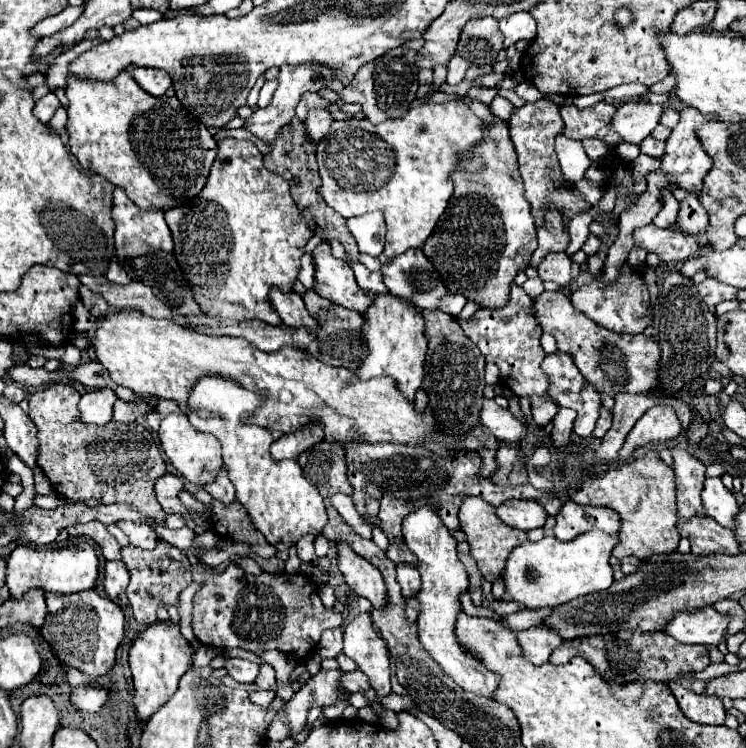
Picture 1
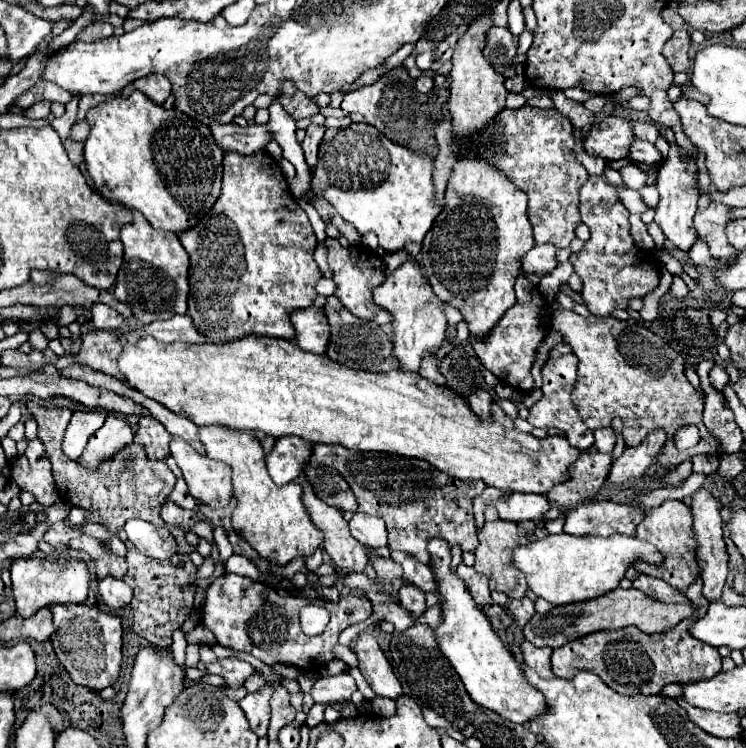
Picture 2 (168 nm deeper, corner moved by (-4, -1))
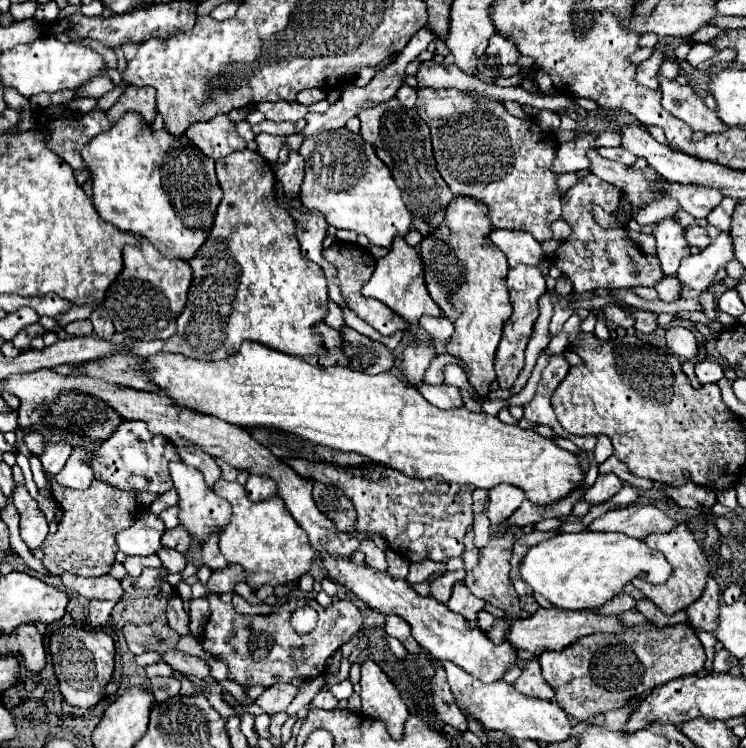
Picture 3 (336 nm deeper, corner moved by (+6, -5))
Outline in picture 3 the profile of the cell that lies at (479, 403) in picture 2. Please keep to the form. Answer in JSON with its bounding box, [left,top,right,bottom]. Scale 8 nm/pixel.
[418,384,462,410]

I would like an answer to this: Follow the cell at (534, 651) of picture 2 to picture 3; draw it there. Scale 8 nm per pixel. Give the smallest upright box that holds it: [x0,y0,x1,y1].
[514,660,554,700]

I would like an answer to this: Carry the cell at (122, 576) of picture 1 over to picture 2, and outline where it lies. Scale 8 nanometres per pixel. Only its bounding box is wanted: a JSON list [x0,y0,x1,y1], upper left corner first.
[98,576,132,610]

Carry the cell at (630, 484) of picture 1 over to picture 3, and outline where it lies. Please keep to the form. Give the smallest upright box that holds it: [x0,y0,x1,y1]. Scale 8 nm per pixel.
[632,524,712,616]

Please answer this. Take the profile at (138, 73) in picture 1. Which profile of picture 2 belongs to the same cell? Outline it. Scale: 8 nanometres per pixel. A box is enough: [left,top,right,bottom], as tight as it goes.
[120,74,172,104]

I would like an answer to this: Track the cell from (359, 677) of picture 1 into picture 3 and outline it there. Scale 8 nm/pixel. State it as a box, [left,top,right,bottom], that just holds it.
[254,682,296,714]

